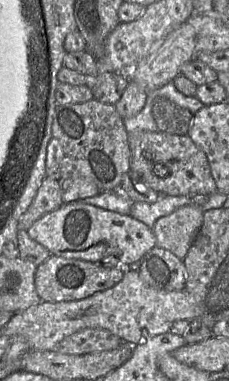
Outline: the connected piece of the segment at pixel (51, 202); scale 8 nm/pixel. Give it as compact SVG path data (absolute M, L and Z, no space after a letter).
M45 177L33 202L20 217L18 230L27 231L38 219L59 209L63 204L60 181Z

